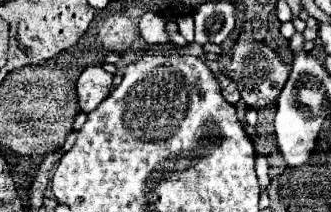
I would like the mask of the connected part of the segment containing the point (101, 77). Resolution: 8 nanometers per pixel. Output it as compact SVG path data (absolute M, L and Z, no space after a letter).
M88 66L78 82L78 104L82 112L92 112L108 94L110 94L110 86L112 86L112 74L108 74L102 66Z

